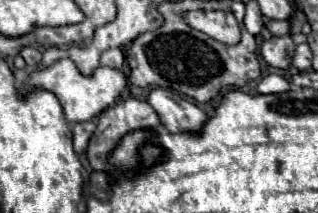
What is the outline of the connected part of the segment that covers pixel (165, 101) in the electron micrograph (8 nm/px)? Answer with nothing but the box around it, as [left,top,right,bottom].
[148,89,208,133]

